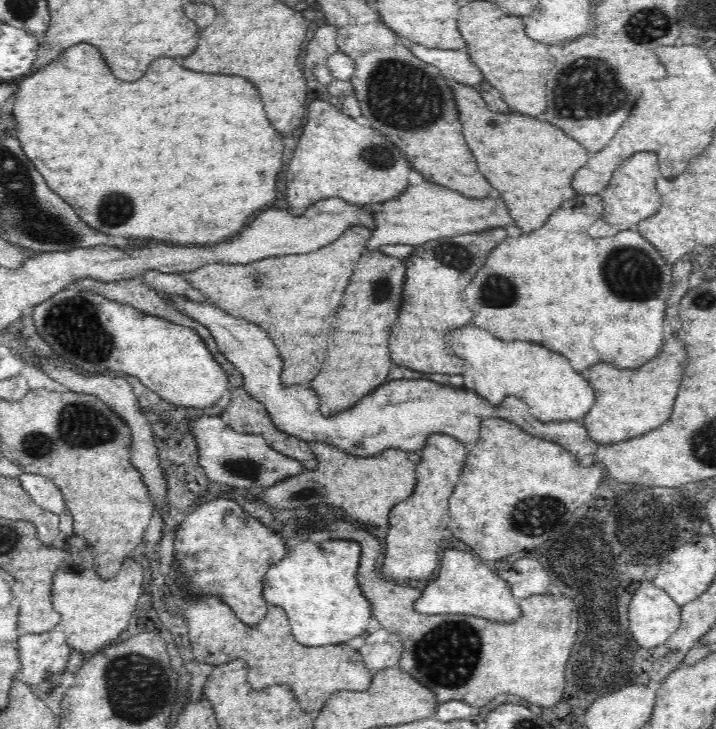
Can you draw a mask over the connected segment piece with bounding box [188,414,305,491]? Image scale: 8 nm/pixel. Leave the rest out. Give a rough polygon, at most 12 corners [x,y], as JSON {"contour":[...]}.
{"contour":[[222,415],[188,425],[212,482],[255,491],[304,473]]}

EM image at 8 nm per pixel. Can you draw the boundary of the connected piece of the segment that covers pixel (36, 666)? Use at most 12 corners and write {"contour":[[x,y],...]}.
{"contour":[[64,630],[18,640],[29,686],[62,674],[70,656]]}

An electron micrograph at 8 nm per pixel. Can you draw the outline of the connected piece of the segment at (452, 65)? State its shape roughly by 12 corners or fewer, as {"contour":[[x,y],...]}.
{"contour":[[411,42],[416,58],[450,82],[478,89],[484,80],[467,47],[444,50]]}

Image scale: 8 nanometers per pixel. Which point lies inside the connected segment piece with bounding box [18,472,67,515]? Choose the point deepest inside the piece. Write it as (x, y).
(43, 492)

